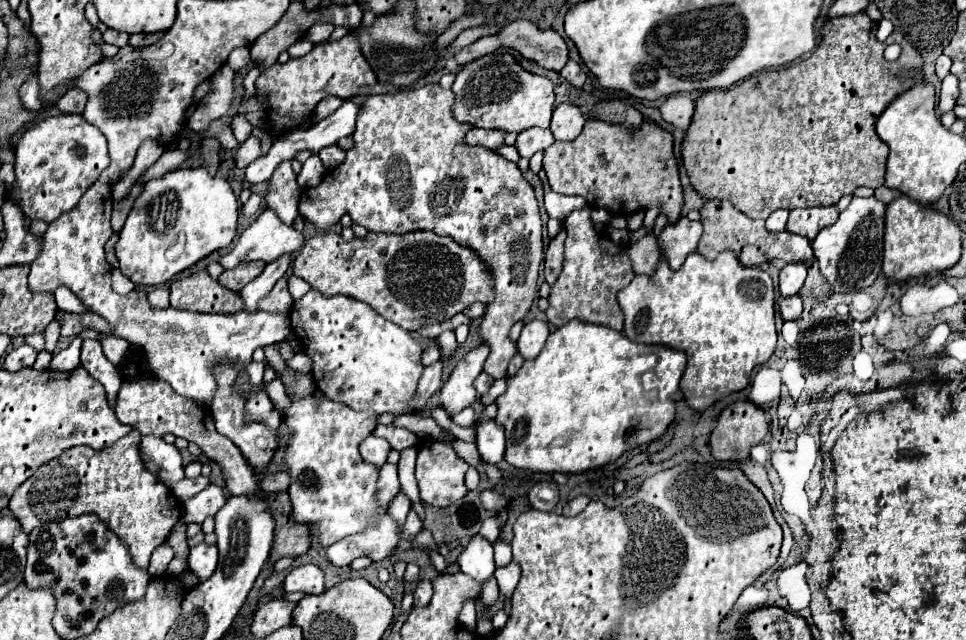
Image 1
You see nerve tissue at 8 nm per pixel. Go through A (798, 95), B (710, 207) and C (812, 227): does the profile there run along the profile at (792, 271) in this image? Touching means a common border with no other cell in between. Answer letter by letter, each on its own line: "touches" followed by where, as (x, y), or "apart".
A: apart
B: touches (794, 262)
C: apart

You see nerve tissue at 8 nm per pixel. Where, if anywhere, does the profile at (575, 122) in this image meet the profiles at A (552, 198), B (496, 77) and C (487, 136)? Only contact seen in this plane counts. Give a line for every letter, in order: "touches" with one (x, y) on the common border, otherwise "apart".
A: apart
B: touches (551, 115)
C: apart

